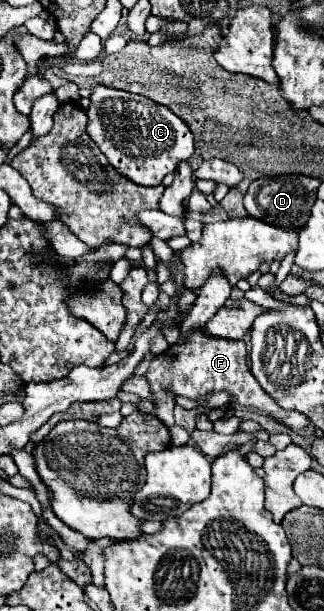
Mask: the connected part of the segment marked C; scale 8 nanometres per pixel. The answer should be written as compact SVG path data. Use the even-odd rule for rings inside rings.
M97 85L91 93L91 107L87 109L87 117L87 133L107 155L109 163L121 175L139 185L159 185L167 173L175 171L179 161L189 159L195 153L189 125L171 109L147 97Z

